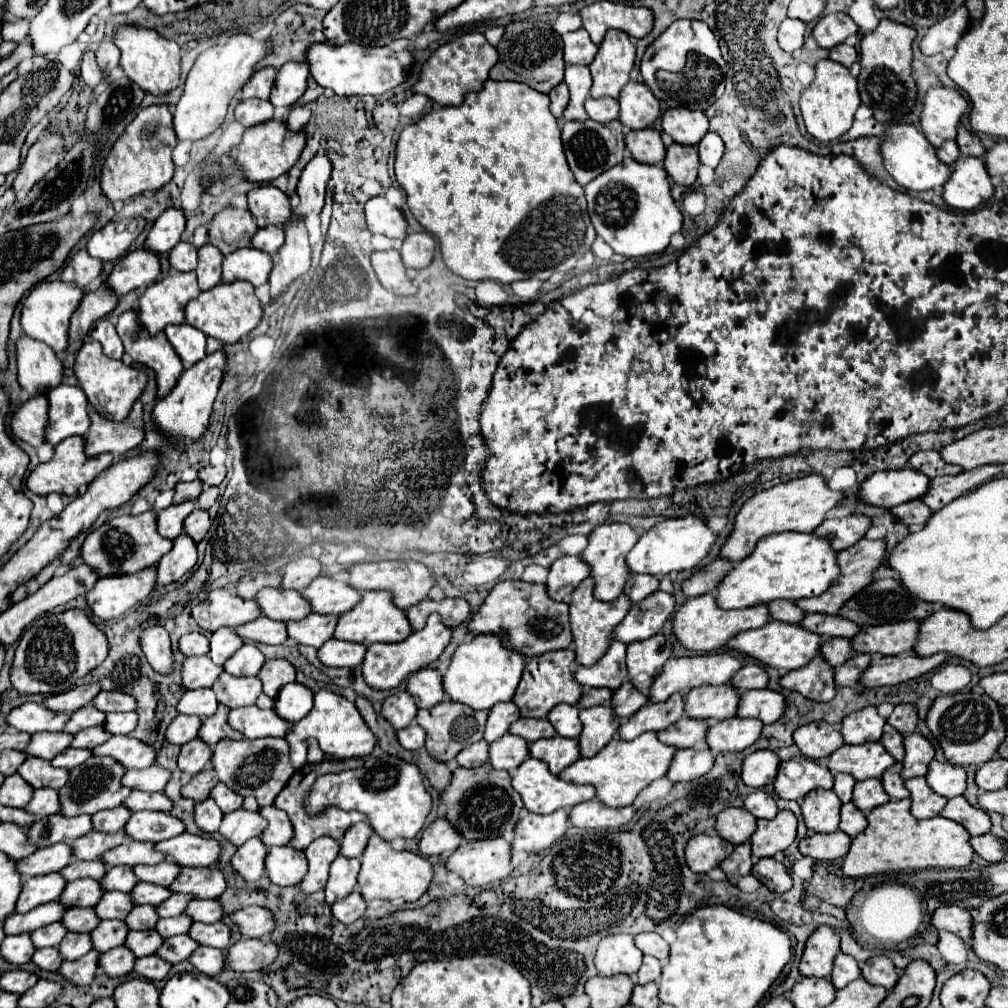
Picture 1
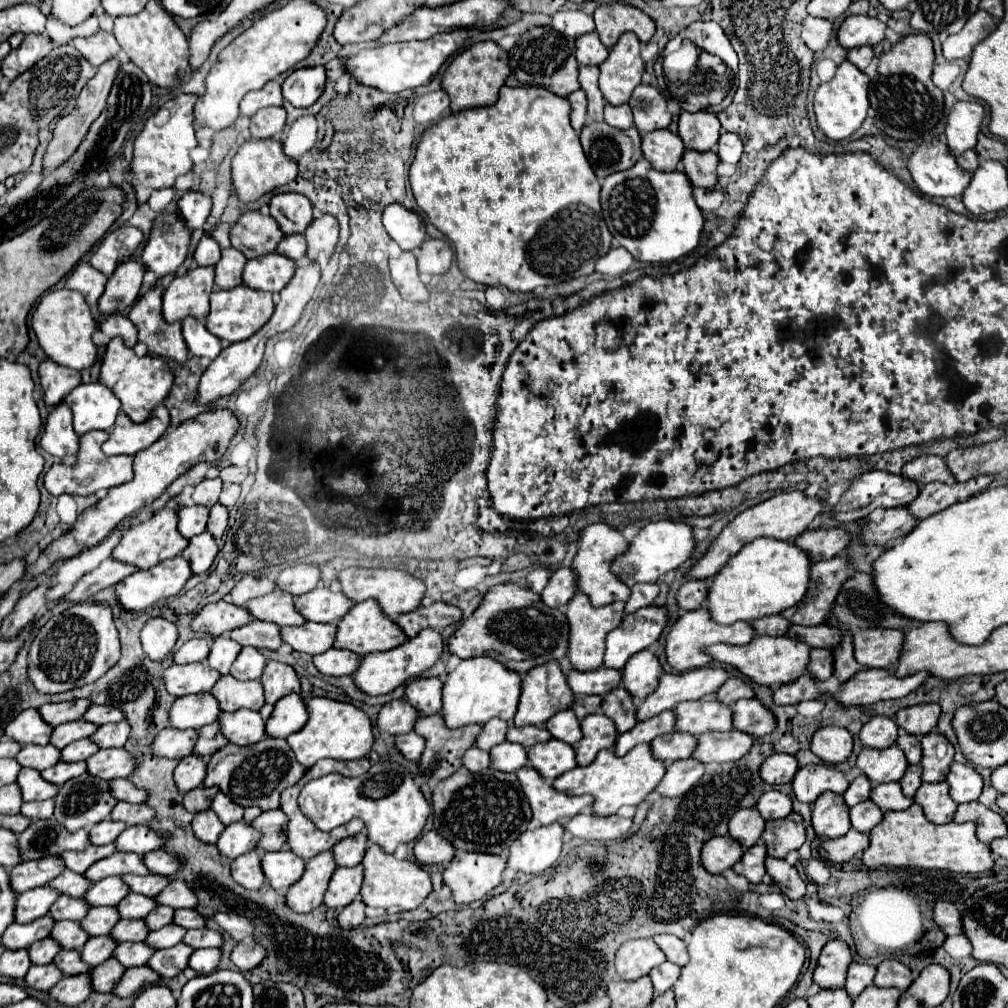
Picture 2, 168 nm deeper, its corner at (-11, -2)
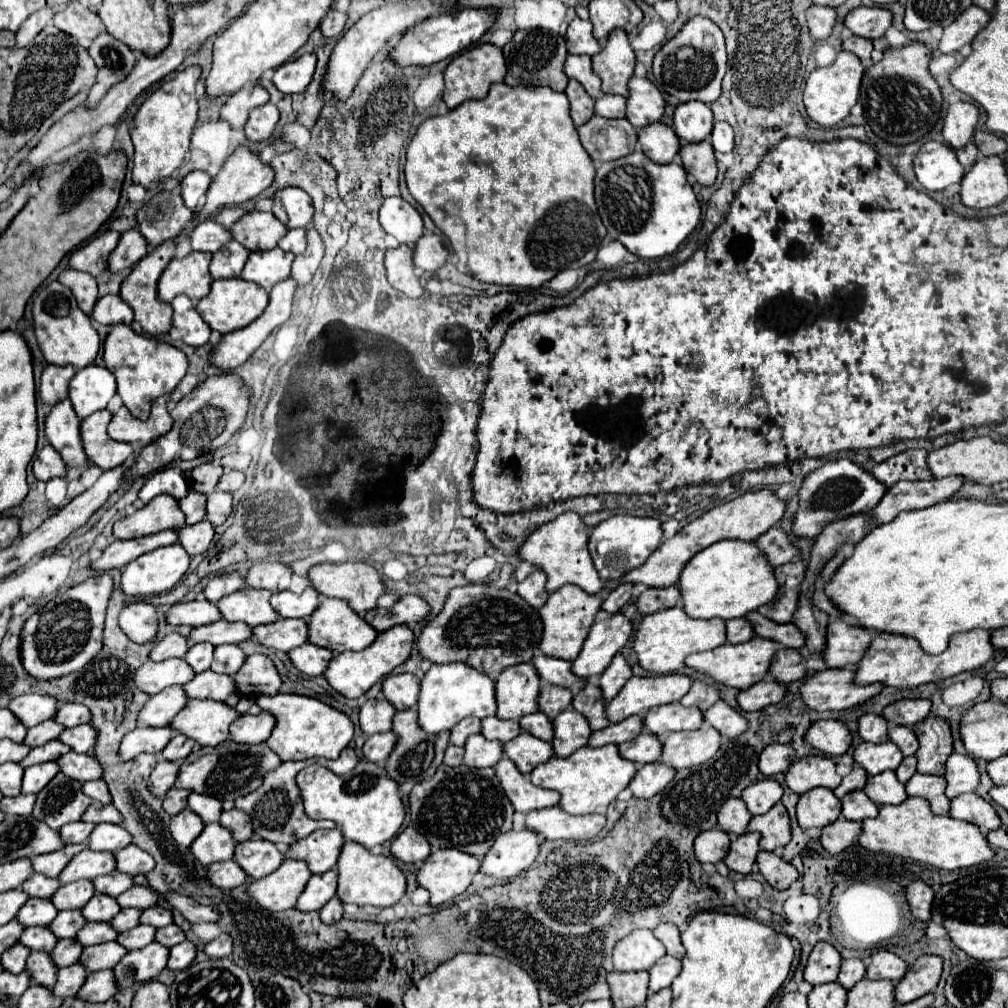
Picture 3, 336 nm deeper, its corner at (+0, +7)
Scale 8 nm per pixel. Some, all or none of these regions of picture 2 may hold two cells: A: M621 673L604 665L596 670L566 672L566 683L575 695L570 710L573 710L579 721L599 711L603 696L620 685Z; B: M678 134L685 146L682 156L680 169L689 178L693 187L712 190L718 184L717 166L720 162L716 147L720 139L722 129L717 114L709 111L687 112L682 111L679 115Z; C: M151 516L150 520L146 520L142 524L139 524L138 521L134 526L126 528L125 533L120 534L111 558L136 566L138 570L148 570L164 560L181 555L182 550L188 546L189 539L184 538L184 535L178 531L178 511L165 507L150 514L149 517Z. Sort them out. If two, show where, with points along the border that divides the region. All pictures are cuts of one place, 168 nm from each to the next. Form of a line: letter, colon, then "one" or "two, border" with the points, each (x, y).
A: two, border (575, 695), (586, 693), (602, 697)
B: two, border (685, 150), (700, 151), (715, 150)
C: one

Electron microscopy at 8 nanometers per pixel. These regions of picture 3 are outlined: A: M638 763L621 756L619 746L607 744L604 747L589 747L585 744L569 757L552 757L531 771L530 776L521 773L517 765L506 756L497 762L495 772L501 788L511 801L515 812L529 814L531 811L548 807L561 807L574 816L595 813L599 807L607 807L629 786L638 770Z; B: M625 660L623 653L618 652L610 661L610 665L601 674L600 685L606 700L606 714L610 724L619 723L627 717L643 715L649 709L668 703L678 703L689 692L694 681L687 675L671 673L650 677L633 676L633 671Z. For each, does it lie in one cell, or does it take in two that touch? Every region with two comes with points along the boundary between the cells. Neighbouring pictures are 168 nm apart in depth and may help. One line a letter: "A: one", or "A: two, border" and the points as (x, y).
A: two, border (530, 776), (529, 779), (535, 785), (555, 790), (560, 795), (558, 805)
B: two, border (632, 676), (619, 690), (606, 702)

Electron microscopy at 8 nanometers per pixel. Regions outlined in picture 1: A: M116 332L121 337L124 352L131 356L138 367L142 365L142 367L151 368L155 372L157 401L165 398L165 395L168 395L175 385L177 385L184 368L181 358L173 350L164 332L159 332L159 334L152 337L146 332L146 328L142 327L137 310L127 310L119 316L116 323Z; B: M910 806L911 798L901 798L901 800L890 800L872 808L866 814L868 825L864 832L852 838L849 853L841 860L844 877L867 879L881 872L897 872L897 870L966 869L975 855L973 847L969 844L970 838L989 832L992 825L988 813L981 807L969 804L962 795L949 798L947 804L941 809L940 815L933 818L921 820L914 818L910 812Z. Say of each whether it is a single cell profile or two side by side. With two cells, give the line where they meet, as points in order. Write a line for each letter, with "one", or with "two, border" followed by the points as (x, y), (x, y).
A: one
B: two, border (939, 815), (956, 821), (971, 837)

